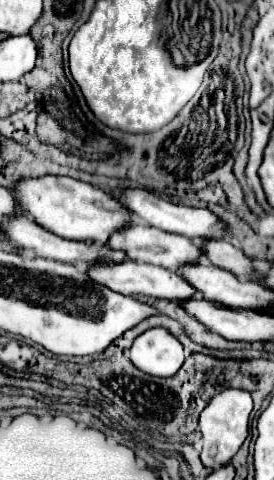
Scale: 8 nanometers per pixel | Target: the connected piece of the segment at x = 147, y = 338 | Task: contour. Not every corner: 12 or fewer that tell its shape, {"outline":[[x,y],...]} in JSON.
{"outline":[[165,328],[135,338],[131,362],[151,376],[173,376],[185,362]]}

